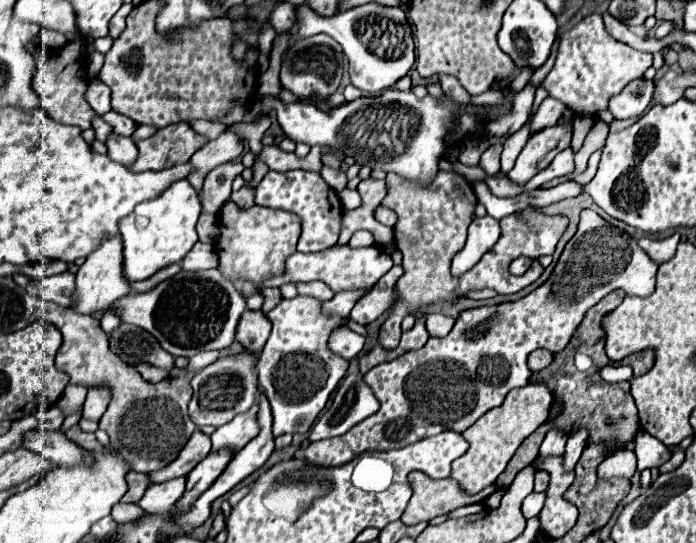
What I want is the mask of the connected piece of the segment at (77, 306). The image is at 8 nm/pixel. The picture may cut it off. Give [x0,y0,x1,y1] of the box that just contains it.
[74,236,130,314]

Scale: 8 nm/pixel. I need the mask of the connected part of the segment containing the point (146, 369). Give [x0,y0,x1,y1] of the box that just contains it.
[134,364,168,382]

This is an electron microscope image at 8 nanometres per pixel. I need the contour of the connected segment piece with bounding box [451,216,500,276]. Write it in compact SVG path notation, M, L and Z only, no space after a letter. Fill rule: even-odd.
M492 216L474 218L468 228L468 242L464 250L458 252L456 258L452 260L451 273L460 276L462 272L470 270L482 258L482 254L496 244L498 238L500 238L498 220L494 220Z

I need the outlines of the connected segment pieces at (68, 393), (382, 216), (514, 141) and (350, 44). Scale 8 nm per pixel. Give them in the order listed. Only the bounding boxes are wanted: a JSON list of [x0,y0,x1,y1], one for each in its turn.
[[58,384,86,416],[374,206,396,226],[500,124,528,174],[298,2,414,96]]

